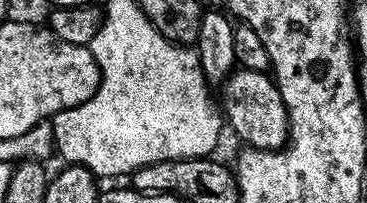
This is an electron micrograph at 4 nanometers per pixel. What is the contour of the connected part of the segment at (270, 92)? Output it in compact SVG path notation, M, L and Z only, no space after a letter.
M239 67L230 73L221 85L222 91L222 108L220 104L220 112L224 117L225 123L239 136L241 142L248 148L259 148L265 152L276 152L278 149L286 145L286 139L290 136L290 123L286 117L286 107L284 106L284 98L280 98L280 90L274 82L274 77L270 72L257 72L256 70L248 70Z

